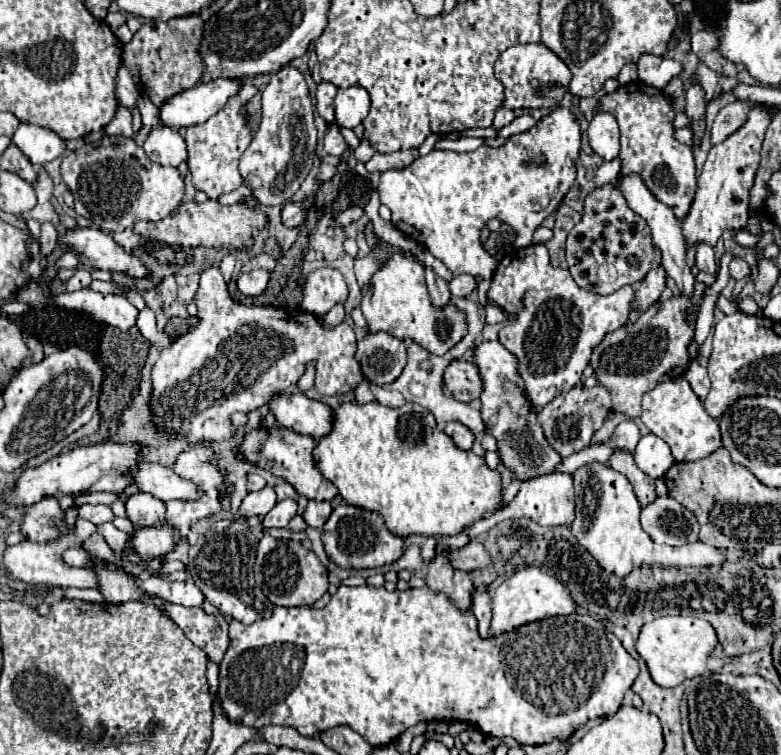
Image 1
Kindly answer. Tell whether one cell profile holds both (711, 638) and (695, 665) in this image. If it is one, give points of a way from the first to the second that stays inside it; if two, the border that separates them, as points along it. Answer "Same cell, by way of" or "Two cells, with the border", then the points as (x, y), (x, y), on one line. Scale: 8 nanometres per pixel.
Same cell, by way of (699, 649)

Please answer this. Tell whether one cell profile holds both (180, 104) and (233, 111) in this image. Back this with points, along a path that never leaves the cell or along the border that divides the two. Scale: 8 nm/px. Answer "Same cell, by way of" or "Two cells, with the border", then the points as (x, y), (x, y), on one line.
Two cells, with the border (187, 128), (191, 127), (191, 125), (205, 123), (207, 119), (219, 113), (227, 105), (231, 97), (239, 94), (244, 85)

